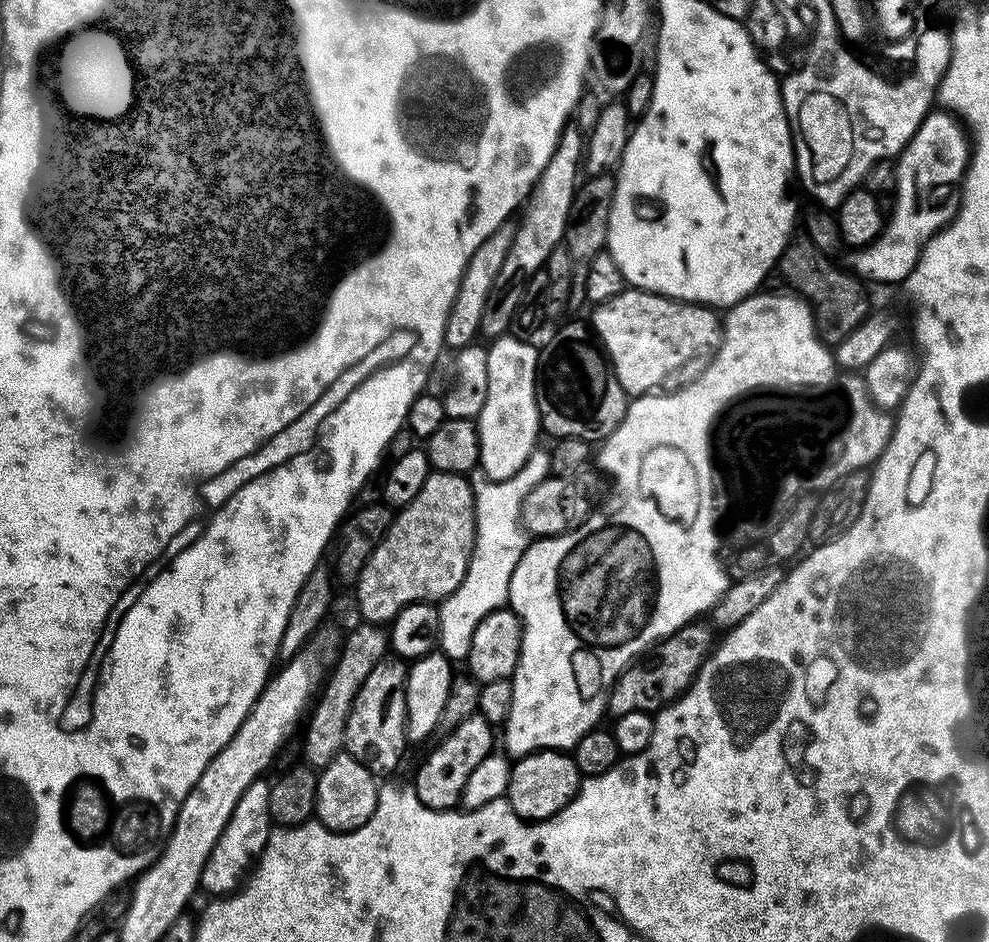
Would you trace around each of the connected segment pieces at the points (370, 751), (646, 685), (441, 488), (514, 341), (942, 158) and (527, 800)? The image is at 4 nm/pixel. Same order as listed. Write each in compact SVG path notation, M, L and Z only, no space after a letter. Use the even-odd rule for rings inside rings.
M389 654L382 657L370 670L354 706L350 718L346 718L344 751L349 752L355 760L362 762L377 778L388 778L400 764L406 745L406 694L404 683L408 677L408 664L401 657Z
M693 622L680 628L672 636L667 636L620 673L620 677L609 688L606 697L607 711L612 712L613 717L631 712L655 714L673 700L677 700L683 692L688 691L693 678L700 672L700 665L714 647L713 629L708 629L700 623L704 622Z
M433 470L429 472L426 482L422 485L422 490L418 490L418 498L414 498L414 502L410 502L407 506L399 509L395 513L392 524L388 528L388 533L382 538L382 542L374 550L374 554L370 554L370 562L366 562L366 566L362 566L362 574L356 579L354 591L356 591L356 608L360 611L359 619L365 624L387 625L396 619L403 608L411 604L419 604L421 602L439 602L448 596L454 590L458 590L458 586L462 582L462 578L468 569L468 563L472 557L472 548L476 544L476 507L474 506L474 494L472 493L472 481L467 475L460 475L452 472L442 472Z
M516 334L493 339L487 350L486 370L492 375L492 385L486 390L486 406L482 406L475 421L480 440L478 468L489 480L505 480L526 466L526 458L537 451L536 439L542 433L542 417L536 401L538 355L534 345Z
M933 110L927 118L920 123L914 138L904 147L895 161L896 166L896 191L892 212L887 217L884 229L880 237L872 244L853 251L851 271L861 281L877 280L880 284L896 284L907 280L909 274L914 270L926 242L930 242L932 236L936 236L947 224L952 223L956 212L960 208L960 192L958 185L963 181L965 171L970 159L970 136L965 125L953 113L947 110Z
M541 750L529 756L519 757L512 764L506 799L508 805L523 820L535 822L557 816L576 797L580 788L581 774L575 759L564 750Z

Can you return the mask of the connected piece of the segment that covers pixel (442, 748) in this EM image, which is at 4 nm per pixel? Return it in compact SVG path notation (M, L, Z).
M477 714L466 718L457 728L451 729L448 736L424 761L416 772L414 787L418 797L430 810L447 812L460 804L460 795L466 786L466 778L478 767L478 762L486 758L492 751L493 725L484 721L483 716Z

